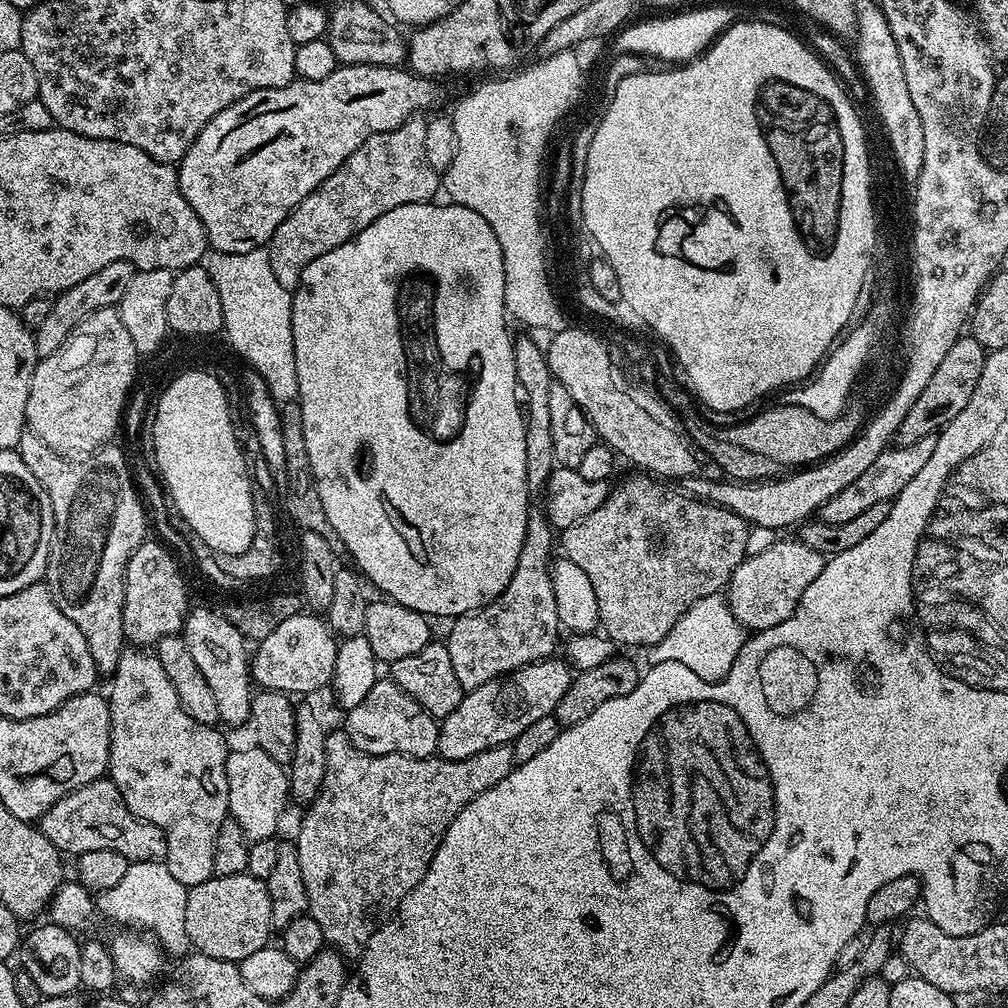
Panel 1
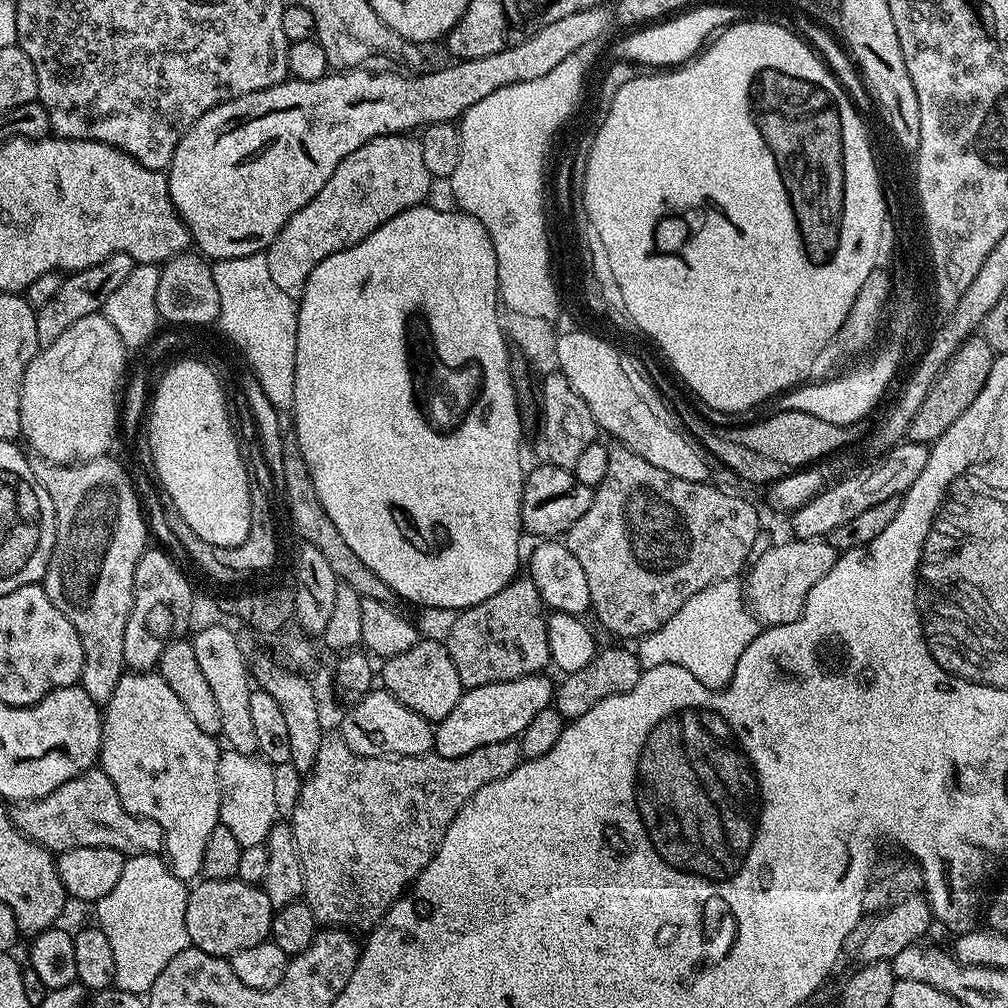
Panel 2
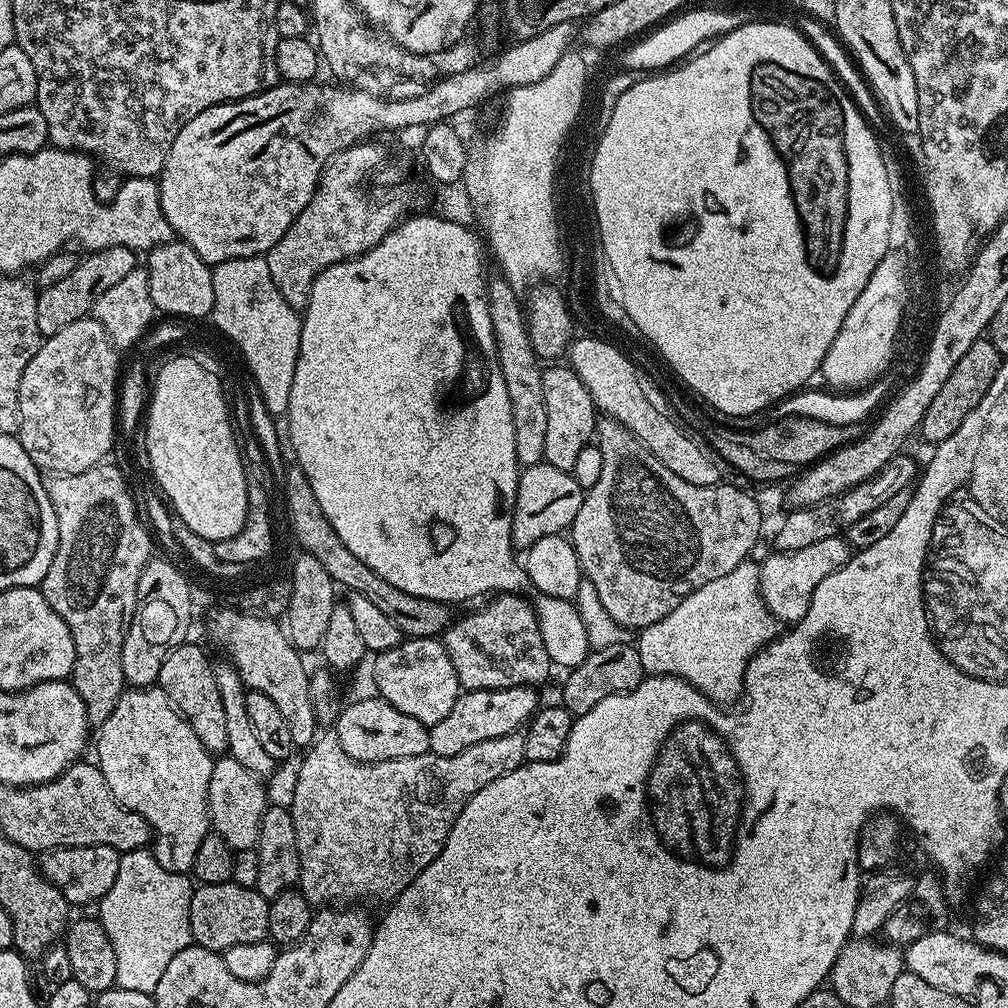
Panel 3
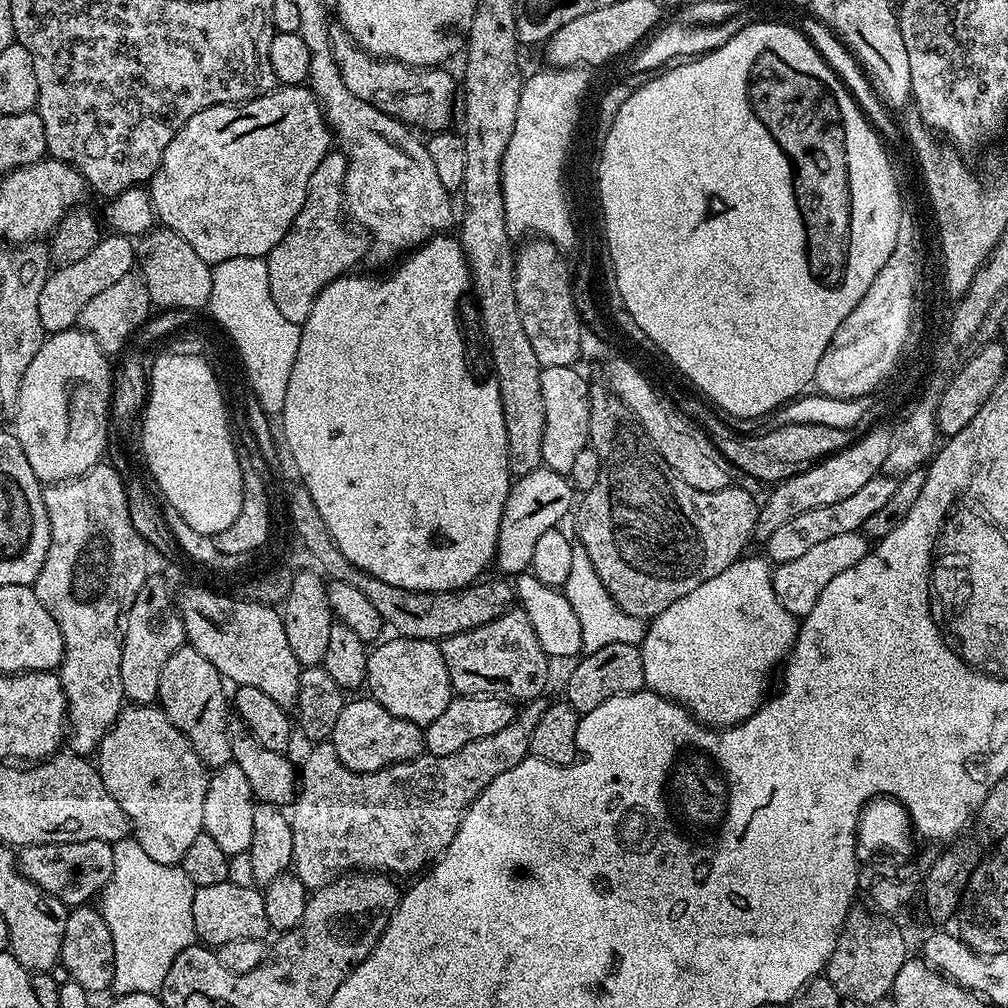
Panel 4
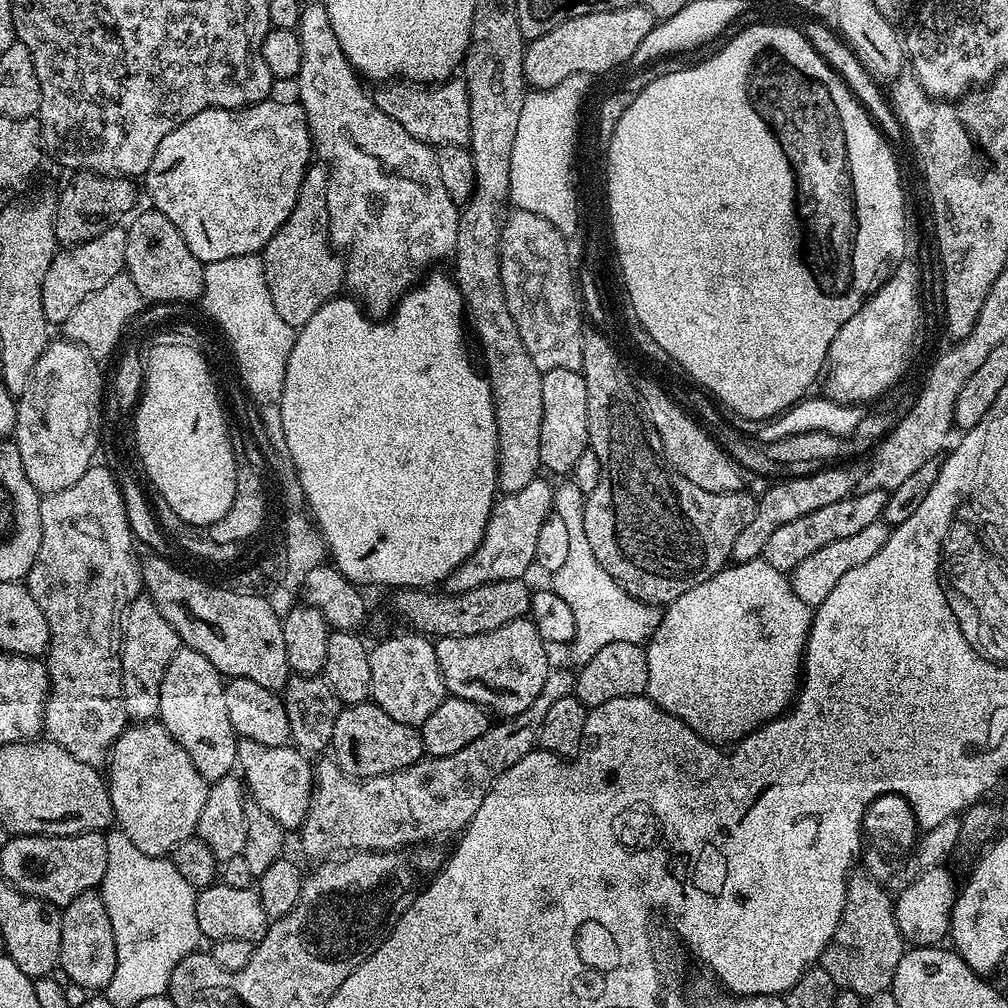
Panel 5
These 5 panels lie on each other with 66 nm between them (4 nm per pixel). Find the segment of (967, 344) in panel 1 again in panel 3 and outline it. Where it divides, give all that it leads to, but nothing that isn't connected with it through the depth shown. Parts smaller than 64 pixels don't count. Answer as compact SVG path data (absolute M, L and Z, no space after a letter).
M981 338L978 342L974 342L974 346L970 346L970 350L966 350L962 362L958 362L958 366L954 366L954 370L950 370L950 378L946 378L946 386L942 386L942 390L938 390L938 394L934 394L934 402L930 402L930 407L922 418L918 436L929 440L929 445L932 446L941 444L946 438L950 438L950 434L954 434L954 430L958 430L958 426L962 426L966 414L970 414L970 410L974 410L974 406L978 406L978 402L982 402L982 398L990 390L990 382L994 382L994 378L998 374L1001 363L1000 351L994 347L991 340Z

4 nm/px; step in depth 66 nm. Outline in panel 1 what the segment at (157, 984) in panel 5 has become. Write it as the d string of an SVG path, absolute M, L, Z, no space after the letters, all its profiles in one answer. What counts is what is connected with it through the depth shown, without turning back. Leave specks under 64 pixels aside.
M159 861L129 863L126 875L119 880L118 886L110 886L110 890L99 893L98 912L117 920L121 927L136 930L147 930L167 954L174 958L183 957L190 948L184 915L186 914L187 891L170 874L168 865Z

